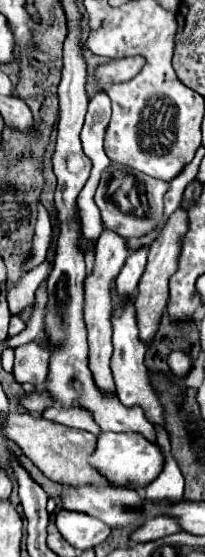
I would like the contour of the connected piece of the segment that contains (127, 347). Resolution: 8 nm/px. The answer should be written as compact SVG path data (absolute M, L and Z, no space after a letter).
M116 285L110 289L112 297L112 313L110 313L110 323L112 323L112 345L114 345L114 355L112 355L112 375L116 383L116 393L118 399L126 405L138 405L146 409L146 415L152 423L162 425L162 407L158 407L158 397L154 395L154 389L150 387L150 379L146 373L144 365L144 355L146 355L146 345L138 337L138 327L136 327L136 307L134 299L126 299L116 291Z

